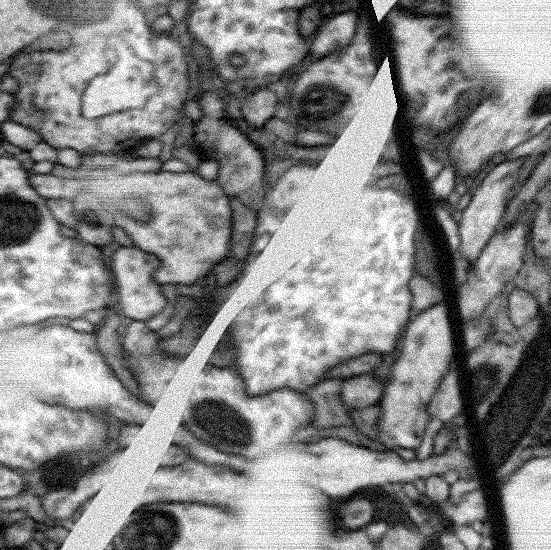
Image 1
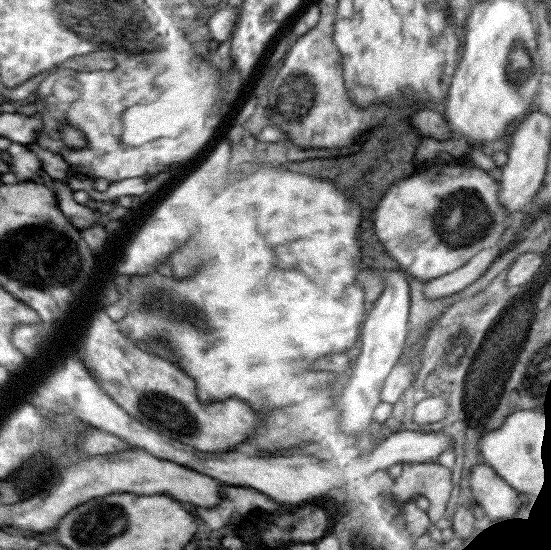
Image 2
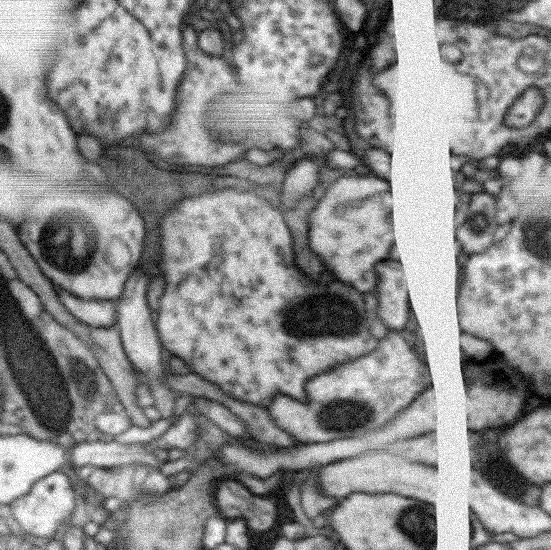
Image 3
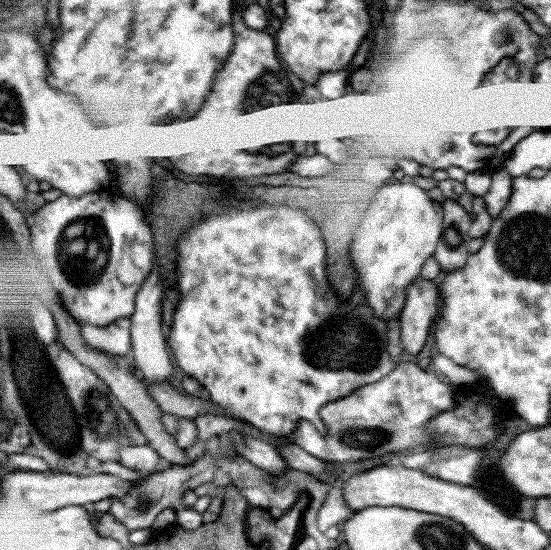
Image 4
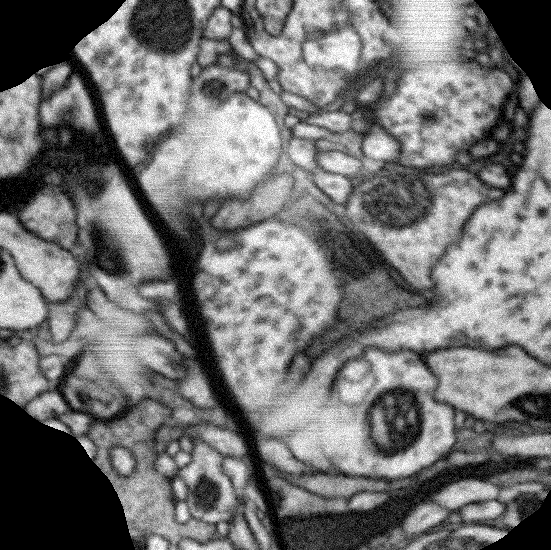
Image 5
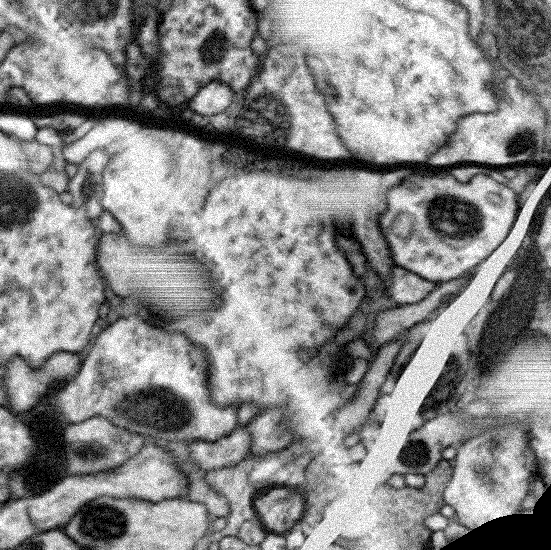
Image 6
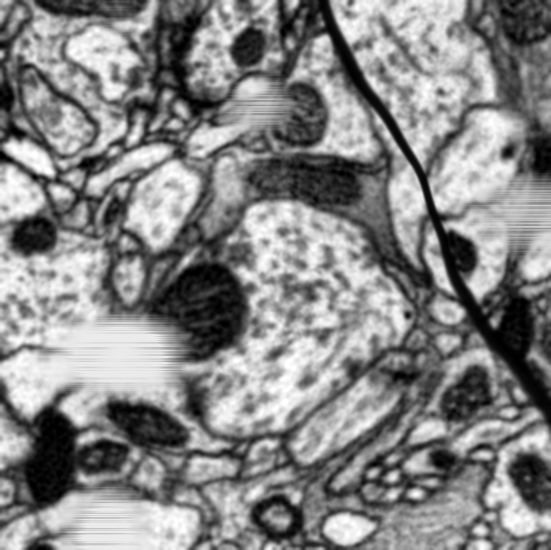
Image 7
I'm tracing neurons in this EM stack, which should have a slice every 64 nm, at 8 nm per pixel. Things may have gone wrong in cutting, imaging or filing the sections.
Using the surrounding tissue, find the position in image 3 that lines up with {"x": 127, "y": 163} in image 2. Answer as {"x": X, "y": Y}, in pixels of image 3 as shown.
{"x": 471, "y": 137}

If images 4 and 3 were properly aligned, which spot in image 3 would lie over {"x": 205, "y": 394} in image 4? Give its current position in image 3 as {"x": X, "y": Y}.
{"x": 184, "y": 371}

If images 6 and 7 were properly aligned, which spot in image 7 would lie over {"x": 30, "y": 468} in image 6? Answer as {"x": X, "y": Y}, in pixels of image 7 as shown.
{"x": 41, "y": 473}

